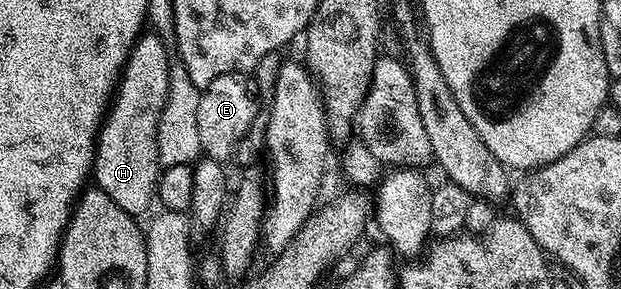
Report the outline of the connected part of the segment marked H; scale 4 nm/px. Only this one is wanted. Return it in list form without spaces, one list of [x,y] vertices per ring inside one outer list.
[[[153,31],[143,32],[134,49],[130,52],[130,58],[122,69],[122,76],[118,82],[118,88],[106,110],[102,127],[98,131],[98,139],[94,142],[94,168],[92,181],[97,188],[108,194],[118,207],[128,211],[130,216],[138,217],[144,212],[150,201],[155,198],[160,166],[158,163],[158,120],[162,114],[164,103],[168,99],[170,90],[170,67],[172,57],[166,54],[167,42]]]

